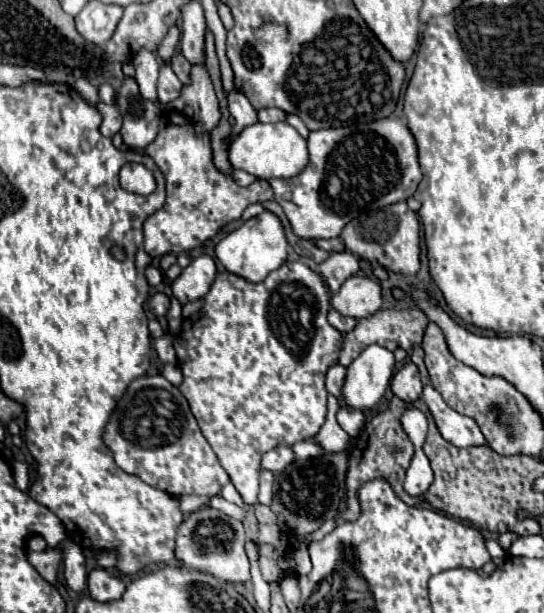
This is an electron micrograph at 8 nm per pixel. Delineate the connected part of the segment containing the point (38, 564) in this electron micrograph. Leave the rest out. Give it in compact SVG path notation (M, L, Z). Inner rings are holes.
M49 548L41 552L28 551L27 559L39 575L54 587L59 585L58 569L62 561L60 548Z

